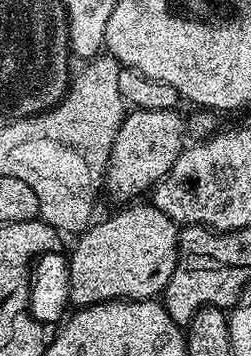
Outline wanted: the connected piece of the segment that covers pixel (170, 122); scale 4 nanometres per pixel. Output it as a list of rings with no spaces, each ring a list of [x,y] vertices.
[[[132,109],[129,113],[126,113],[125,120],[119,126],[119,134],[115,134],[115,142],[111,146],[111,150],[109,151],[109,164],[105,167],[105,179],[103,181],[104,191],[109,191],[109,196],[113,200],[125,200],[121,202],[133,202],[138,198],[144,197],[141,196],[148,193],[150,190],[157,187],[157,183],[161,179],[167,175],[167,173],[171,170],[171,166],[175,166],[175,162],[179,158],[179,154],[186,147],[187,139],[185,140],[185,124],[187,128],[187,120],[179,114],[180,111],[178,109],[173,110],[141,110],[141,109]]]

